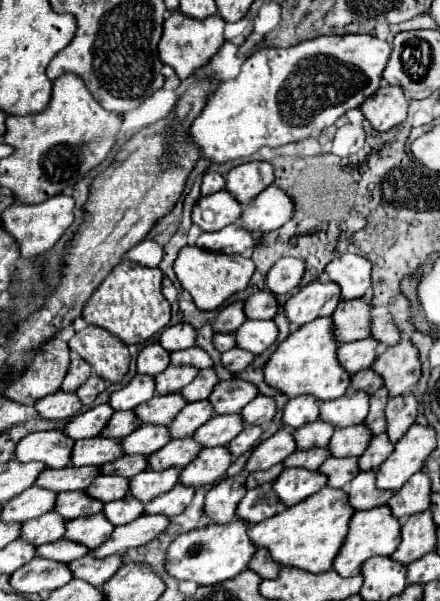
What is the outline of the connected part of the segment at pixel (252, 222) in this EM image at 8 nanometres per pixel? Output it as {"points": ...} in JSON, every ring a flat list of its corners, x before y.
{"points":[[268,186,262,190,250,206,242,210,240,222,242,228,250,232,272,232,284,226,294,214,294,204,292,200,276,186]]}

